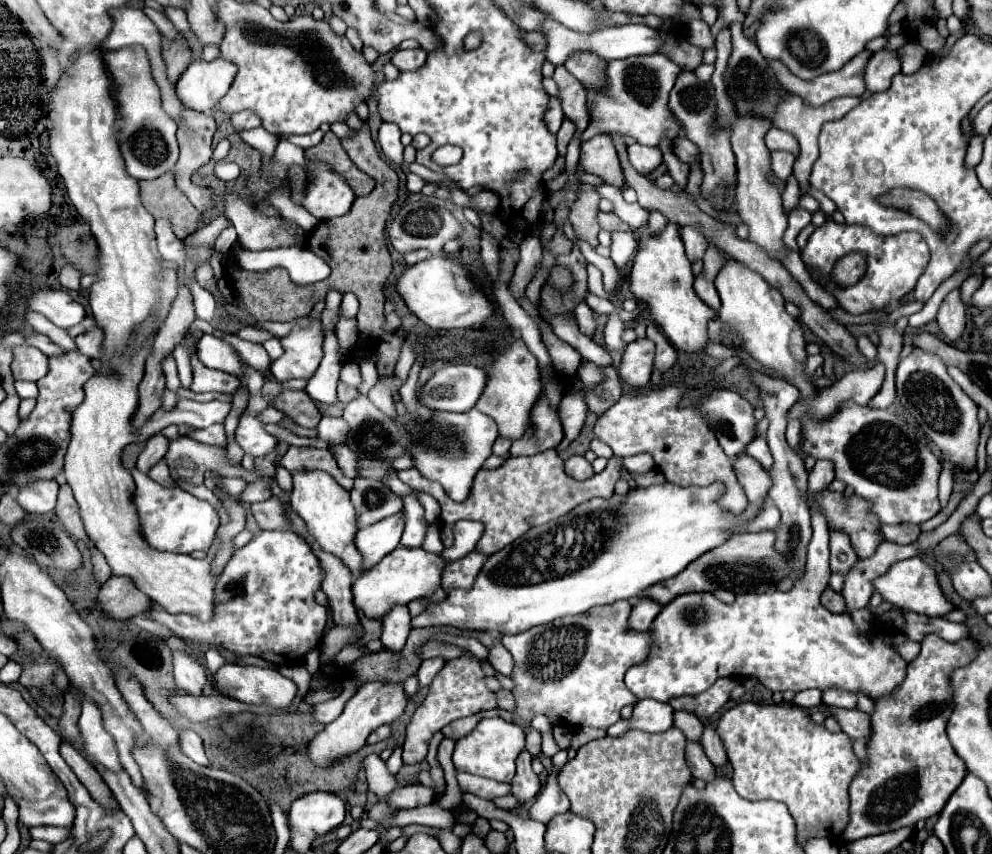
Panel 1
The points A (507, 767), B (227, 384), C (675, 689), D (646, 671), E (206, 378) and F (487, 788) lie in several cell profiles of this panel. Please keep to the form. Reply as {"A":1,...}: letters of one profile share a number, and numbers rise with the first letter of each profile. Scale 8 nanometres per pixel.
{"A":1,"B":2,"C":3,"D":3,"E":2,"F":4}

